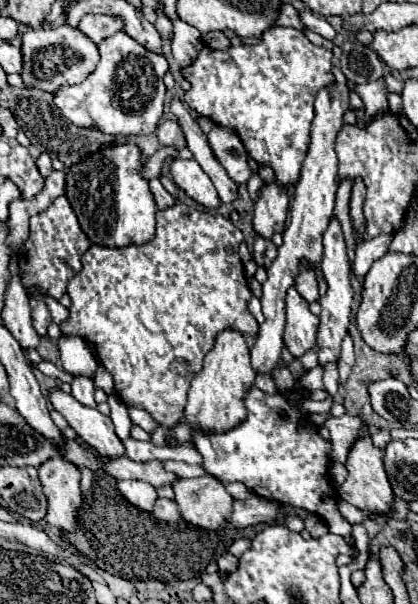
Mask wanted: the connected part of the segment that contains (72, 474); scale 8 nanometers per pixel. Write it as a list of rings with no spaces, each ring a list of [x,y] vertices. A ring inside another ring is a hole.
[[[51,457],[39,467],[39,479],[49,501],[45,521],[65,533],[77,529],[77,511],[83,503],[79,491],[81,473],[77,465],[71,465],[61,457]]]

